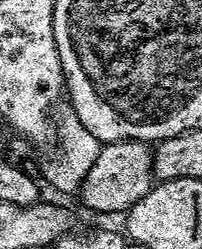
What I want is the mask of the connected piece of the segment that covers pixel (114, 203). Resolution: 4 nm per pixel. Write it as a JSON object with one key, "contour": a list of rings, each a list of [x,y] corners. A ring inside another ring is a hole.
{"contour":[[[131,139],[121,143],[109,143],[101,149],[101,156],[97,159],[94,169],[91,169],[89,176],[86,177],[83,187],[78,192],[79,198],[84,198],[84,203],[92,211],[97,211],[100,215],[120,215],[131,211],[146,193],[150,193],[156,179],[156,156],[153,148],[146,143],[139,143]]]}

